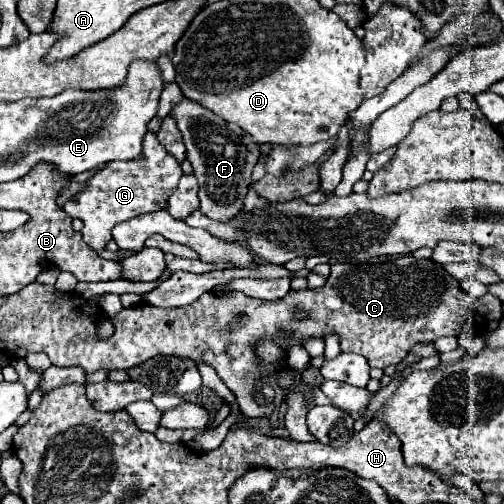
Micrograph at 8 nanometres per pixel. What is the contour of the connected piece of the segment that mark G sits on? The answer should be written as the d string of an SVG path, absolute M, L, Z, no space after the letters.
M146 133L144 159L140 159L140 161L112 161L106 169L98 171L88 181L88 187L82 193L72 197L64 205L64 211L70 217L78 217L84 221L84 231L82 231L84 241L94 251L102 251L102 249L106 249L106 243L112 239L110 231L116 223L128 221L128 219L138 217L142 213L164 209L170 193L178 185L180 175L182 175L180 163L158 143L154 133Z

